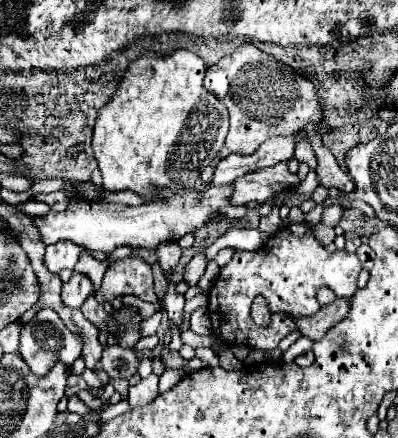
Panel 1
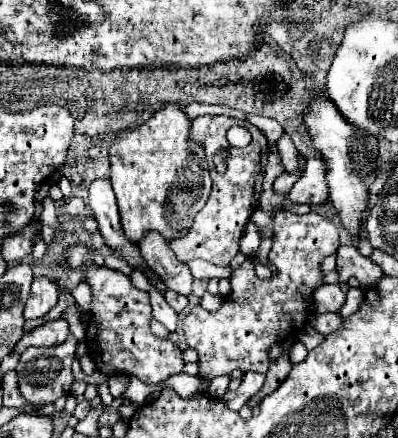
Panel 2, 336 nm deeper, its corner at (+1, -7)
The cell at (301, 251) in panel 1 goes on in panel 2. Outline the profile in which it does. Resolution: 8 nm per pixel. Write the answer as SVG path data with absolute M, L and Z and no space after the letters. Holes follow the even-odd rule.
M279 211L273 217L275 243L269 251L269 263L275 267L271 279L259 279L253 263L245 261L231 277L231 293L223 299L217 311L191 309L183 319L185 341L197 351L199 375L211 381L217 375L231 375L231 371L267 373L271 359L269 347L289 337L297 337L311 319L313 293L325 285L321 263L339 247L337 227L315 213L293 215Z

